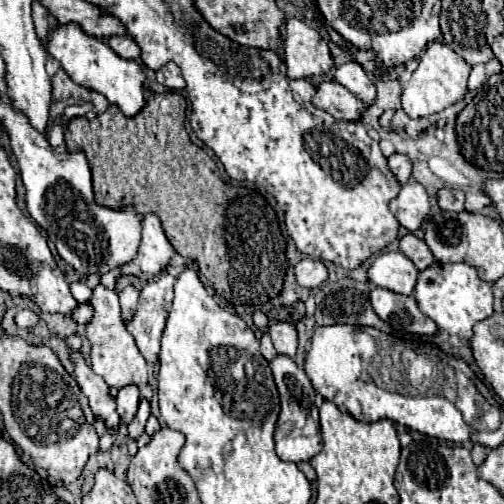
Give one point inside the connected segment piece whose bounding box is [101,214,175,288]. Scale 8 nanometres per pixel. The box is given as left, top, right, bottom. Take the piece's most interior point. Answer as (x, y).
(155, 253)

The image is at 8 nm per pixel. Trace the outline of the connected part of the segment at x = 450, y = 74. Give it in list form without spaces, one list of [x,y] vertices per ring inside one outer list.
[[[441,42],[427,44],[427,48],[419,58],[417,70],[413,72],[411,80],[407,82],[401,94],[401,104],[405,114],[411,118],[423,118],[423,116],[441,112],[447,106],[457,104],[467,92],[469,72],[471,72],[471,66],[461,56],[457,56],[447,44],[441,44]]]

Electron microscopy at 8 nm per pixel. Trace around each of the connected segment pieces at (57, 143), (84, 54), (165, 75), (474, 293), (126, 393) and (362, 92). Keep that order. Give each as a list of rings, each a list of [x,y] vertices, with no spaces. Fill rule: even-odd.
[[[55,124],[53,126],[53,130],[49,132],[49,144],[55,148],[55,150],[65,150],[63,148],[63,126],[59,126],[59,124]]]
[[[59,24],[49,32],[43,40],[43,48],[61,64],[61,68],[71,76],[73,82],[101,92],[111,104],[117,104],[125,116],[135,116],[139,108],[143,108],[143,70],[135,60],[119,58],[105,42],[95,36],[89,36],[81,30],[79,24]]]
[[[165,64],[161,70],[157,70],[157,82],[165,84],[171,90],[185,88],[185,80],[181,76],[181,70],[177,64]]]
[[[435,262],[429,268],[419,272],[413,298],[417,300],[419,310],[431,318],[439,330],[457,334],[465,340],[471,338],[473,324],[479,320],[485,320],[493,312],[493,292],[491,284],[479,280],[475,268],[469,264],[443,264]]]
[[[135,384],[123,386],[117,394],[117,412],[121,416],[121,422],[129,424],[137,412],[139,406],[139,388]]]
[[[349,60],[341,66],[337,66],[333,74],[335,74],[335,80],[339,84],[343,84],[349,92],[353,92],[365,106],[375,100],[375,94],[377,94],[375,84],[373,84],[371,76],[363,70],[363,66],[359,62]]]

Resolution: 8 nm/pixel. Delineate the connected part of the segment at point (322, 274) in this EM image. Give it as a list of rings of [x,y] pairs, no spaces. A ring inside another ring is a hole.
[[[303,258],[297,266],[295,266],[295,278],[303,288],[317,288],[327,280],[327,268],[323,266],[323,262],[319,260],[311,260],[311,258]]]

